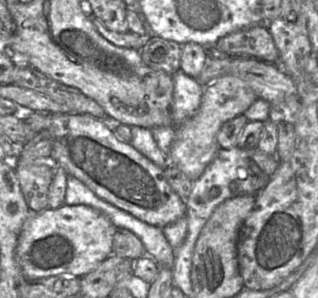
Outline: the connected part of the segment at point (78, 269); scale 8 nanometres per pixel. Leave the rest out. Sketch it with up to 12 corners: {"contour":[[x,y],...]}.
{"contour":[[86,205],[31,214],[16,248],[25,279],[81,278],[116,230]]}

